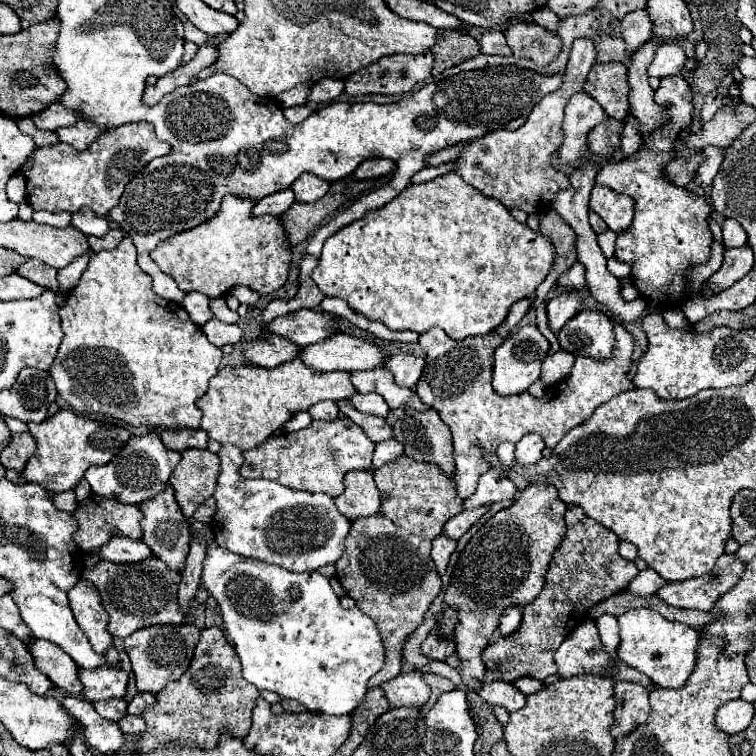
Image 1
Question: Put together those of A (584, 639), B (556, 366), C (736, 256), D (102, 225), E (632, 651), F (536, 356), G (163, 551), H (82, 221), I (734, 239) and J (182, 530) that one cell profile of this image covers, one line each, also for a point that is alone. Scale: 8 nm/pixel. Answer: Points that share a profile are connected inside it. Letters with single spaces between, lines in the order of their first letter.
A
B
C
D H
E
F
G J
I

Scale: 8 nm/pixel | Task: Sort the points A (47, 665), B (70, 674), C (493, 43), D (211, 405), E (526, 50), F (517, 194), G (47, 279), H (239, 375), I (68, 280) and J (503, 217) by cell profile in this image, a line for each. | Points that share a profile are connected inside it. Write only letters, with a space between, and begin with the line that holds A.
A B
C
D H
E
F
G
I
J

